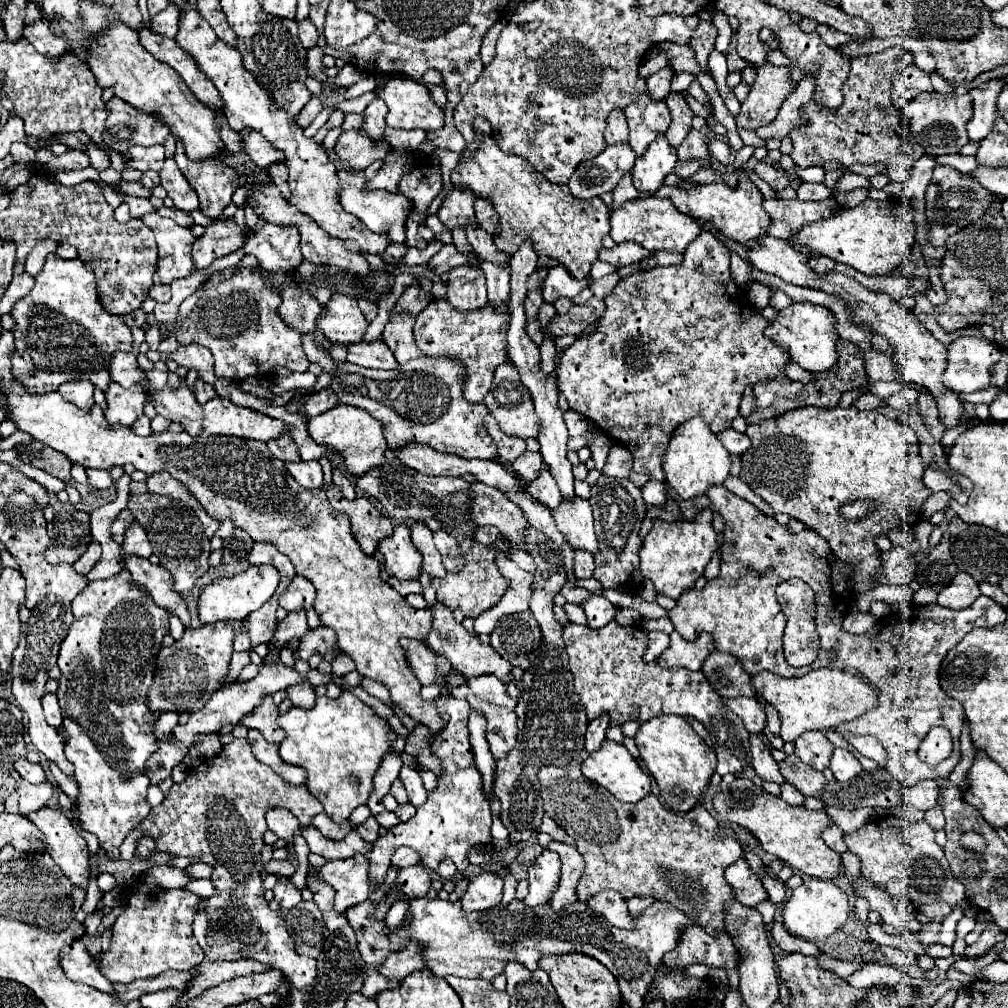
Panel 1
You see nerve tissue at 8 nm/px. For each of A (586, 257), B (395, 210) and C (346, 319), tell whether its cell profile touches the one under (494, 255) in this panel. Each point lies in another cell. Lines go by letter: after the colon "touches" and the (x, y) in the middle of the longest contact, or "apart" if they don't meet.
A: touches (497, 247)
B: apart
C: apart

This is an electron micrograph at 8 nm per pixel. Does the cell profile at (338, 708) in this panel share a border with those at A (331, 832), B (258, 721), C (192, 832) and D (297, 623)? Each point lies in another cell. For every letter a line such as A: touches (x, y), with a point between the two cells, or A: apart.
A: touches (334, 820)
B: touches (283, 729)
C: touches (315, 797)
D: apart

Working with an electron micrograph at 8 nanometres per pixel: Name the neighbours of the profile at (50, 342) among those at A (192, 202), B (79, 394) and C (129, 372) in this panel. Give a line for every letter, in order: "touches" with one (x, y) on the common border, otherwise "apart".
A: apart
B: touches (76, 380)
C: touches (110, 362)

